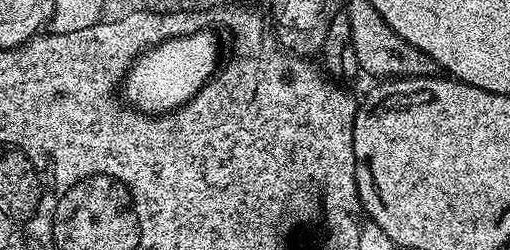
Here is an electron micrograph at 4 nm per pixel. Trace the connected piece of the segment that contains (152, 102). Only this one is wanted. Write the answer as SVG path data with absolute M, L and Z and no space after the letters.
M206 30L193 32L173 40L148 47L125 73L123 100L139 112L158 114L171 112L186 104L208 80L214 79L219 68L217 40Z

